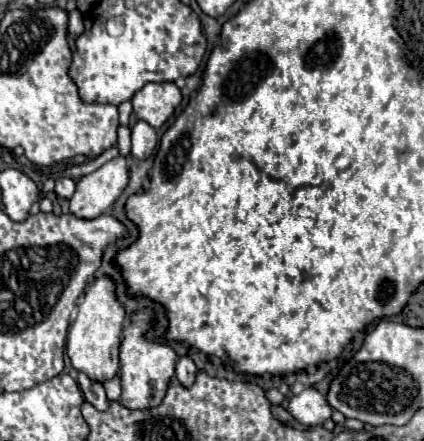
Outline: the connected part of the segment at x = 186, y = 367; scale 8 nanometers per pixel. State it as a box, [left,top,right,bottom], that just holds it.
[176,356,196,386]

